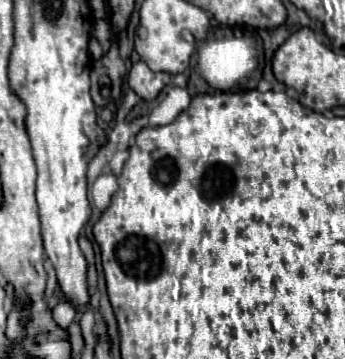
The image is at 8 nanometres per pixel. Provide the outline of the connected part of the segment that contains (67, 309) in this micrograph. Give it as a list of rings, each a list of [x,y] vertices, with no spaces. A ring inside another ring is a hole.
[[[64,300],[64,302],[60,302],[60,304],[52,310],[52,314],[54,314],[54,320],[56,320],[60,326],[68,326],[68,324],[70,324],[70,318],[74,318],[74,306],[72,306],[68,300]]]

